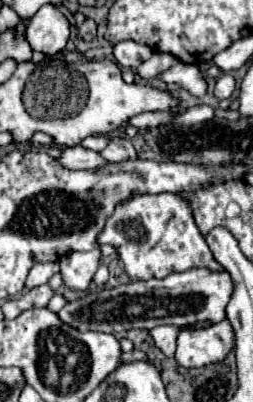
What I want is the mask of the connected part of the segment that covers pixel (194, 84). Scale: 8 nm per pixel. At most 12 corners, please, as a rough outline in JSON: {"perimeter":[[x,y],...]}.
{"perimeter":[[177,62],[157,78],[203,96],[207,82],[197,64]]}

